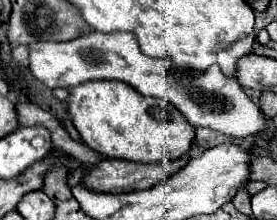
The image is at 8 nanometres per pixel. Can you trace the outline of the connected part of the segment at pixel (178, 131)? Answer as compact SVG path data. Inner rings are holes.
M88 81L68 87L68 113L82 141L108 159L128 159L140 163L174 161L186 155L194 143L194 127L182 113L164 99L138 93L122 81Z

